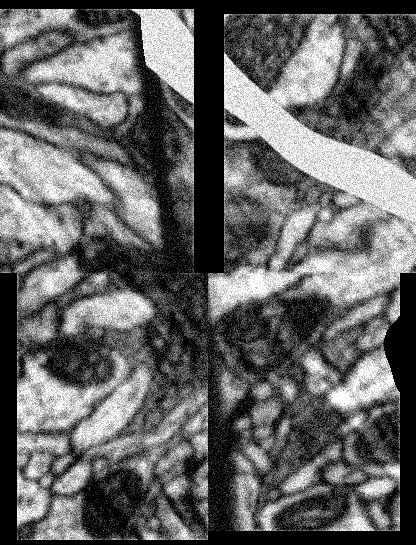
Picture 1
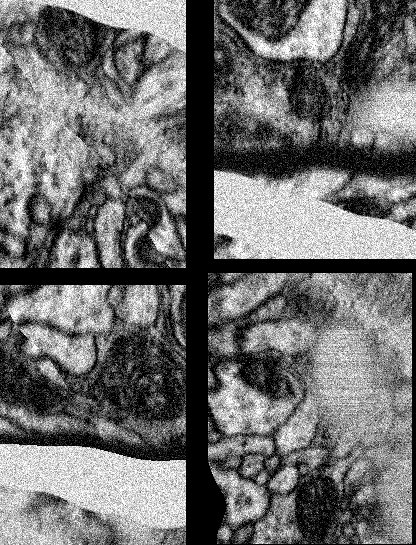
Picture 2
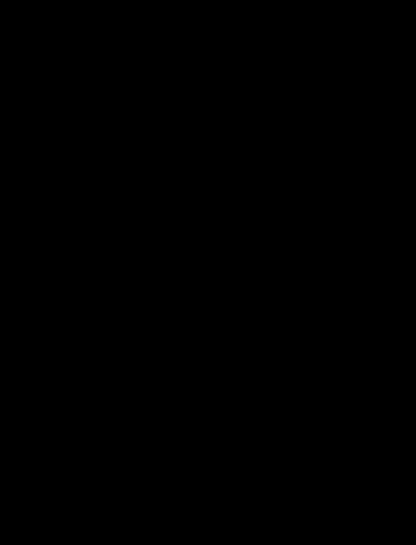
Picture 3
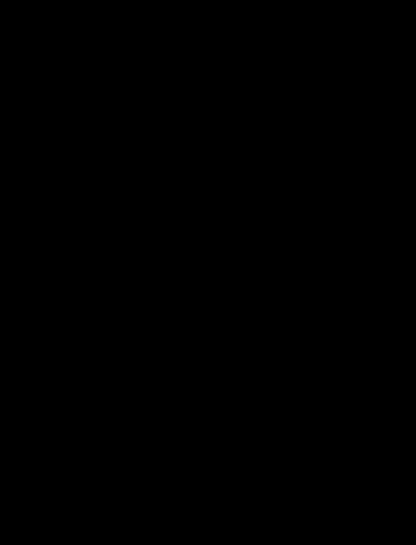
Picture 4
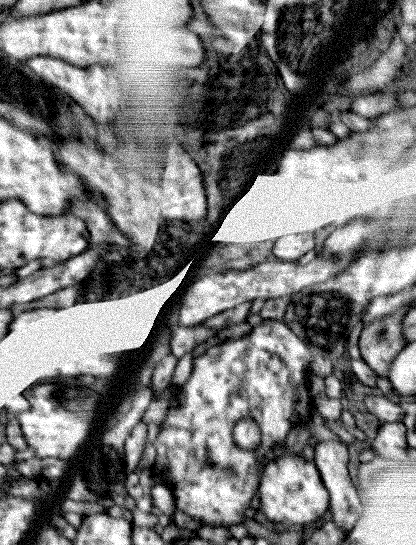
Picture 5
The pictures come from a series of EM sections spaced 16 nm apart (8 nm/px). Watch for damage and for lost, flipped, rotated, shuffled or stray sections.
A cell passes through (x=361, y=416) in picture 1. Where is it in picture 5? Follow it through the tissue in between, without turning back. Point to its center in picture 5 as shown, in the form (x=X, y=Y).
(x=386, y=410)

